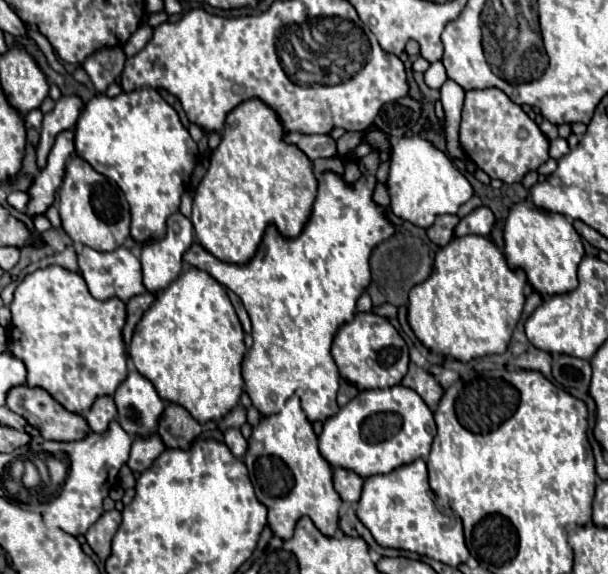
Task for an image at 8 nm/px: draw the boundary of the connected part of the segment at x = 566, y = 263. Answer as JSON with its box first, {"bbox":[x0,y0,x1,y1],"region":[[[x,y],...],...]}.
{"bbox":[505,200,585,294],"region":[[[531,200],[519,202],[509,210],[505,220],[505,258],[511,268],[523,268],[531,286],[543,294],[563,294],[577,288],[577,266],[585,254],[581,236],[567,216],[551,214],[537,208]]]}

